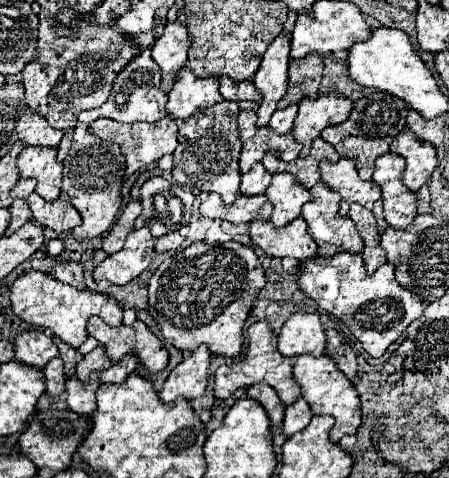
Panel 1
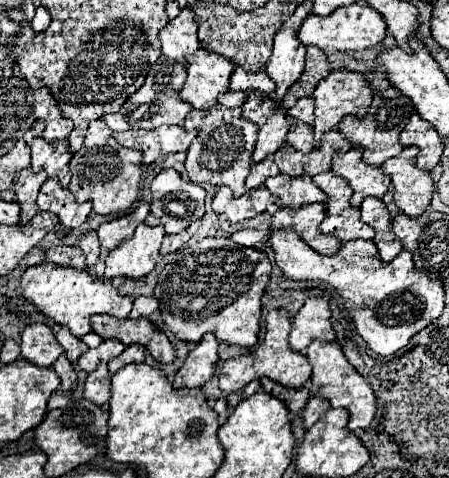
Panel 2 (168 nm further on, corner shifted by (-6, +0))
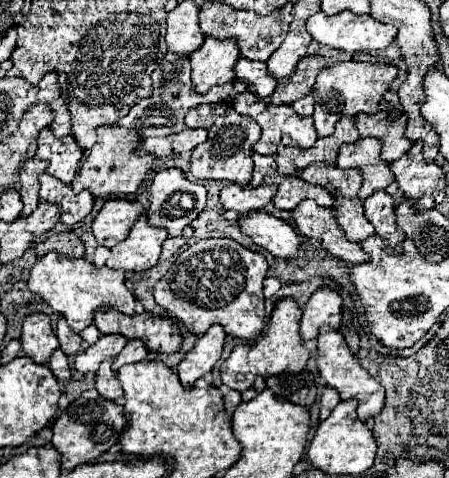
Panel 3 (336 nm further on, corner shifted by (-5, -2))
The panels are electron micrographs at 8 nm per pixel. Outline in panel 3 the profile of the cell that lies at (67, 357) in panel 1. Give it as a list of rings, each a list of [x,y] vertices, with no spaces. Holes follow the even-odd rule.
[[[59,318],[59,324],[57,324],[57,330],[55,330],[59,342],[61,342],[61,350],[65,350],[67,356],[75,356],[77,352],[85,350],[89,344],[79,336],[75,334],[69,326],[67,326],[67,320],[65,318]]]

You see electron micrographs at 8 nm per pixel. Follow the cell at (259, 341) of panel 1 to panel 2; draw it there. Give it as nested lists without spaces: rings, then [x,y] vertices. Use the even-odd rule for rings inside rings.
[[[270,310],[266,316],[266,336],[262,340],[262,344],[254,346],[252,352],[238,356],[238,358],[230,358],[222,364],[220,370],[220,390],[224,392],[224,396],[242,390],[248,382],[252,380],[260,380],[260,378],[270,378],[286,388],[302,388],[304,382],[310,378],[312,368],[306,360],[306,356],[294,352],[288,344],[288,334],[290,334],[290,318],[286,310]]]

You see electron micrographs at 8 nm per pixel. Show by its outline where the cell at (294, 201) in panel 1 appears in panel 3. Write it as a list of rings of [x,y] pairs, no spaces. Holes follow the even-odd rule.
[[[271,174],[265,178],[265,184],[275,184],[277,194],[273,196],[273,204],[281,210],[293,210],[299,206],[301,200],[313,198],[321,206],[333,206],[335,196],[325,188],[317,184],[307,184],[301,178],[295,176],[283,176],[283,174]]]

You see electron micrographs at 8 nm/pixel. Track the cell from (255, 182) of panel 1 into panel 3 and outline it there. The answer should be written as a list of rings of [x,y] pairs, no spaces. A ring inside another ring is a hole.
[[[253,154],[253,162],[255,162],[255,170],[253,170],[253,178],[249,182],[251,186],[259,186],[267,174],[277,172],[277,164],[275,164],[275,160],[271,156]]]

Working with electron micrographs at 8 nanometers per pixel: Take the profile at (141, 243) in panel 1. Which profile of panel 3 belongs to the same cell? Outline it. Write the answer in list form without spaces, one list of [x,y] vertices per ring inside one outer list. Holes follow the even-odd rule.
[[[141,214],[137,222],[131,226],[129,236],[111,248],[107,266],[115,270],[131,270],[131,272],[149,270],[159,262],[159,254],[165,238],[167,238],[167,230],[151,226],[147,222],[147,216]]]

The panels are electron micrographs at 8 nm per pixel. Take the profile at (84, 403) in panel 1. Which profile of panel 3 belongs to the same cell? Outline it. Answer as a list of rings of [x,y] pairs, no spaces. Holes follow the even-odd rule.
[[[107,358],[101,362],[101,368],[95,376],[97,384],[97,392],[103,396],[103,398],[109,398],[109,400],[121,400],[123,398],[123,388],[117,380],[117,374],[111,370],[111,364],[113,364],[113,358]]]

